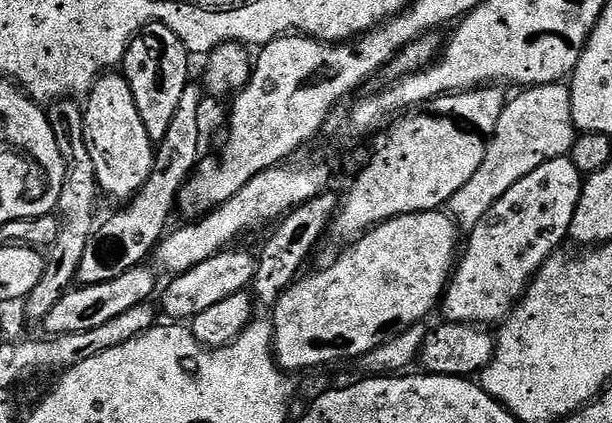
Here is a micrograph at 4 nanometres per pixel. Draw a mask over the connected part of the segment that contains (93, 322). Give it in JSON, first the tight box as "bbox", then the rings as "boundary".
{"bbox":[41,264,156,337],"boundary":[[[142,264],[135,269],[125,271],[125,275],[121,275],[117,279],[68,289],[61,299],[57,299],[57,307],[53,307],[53,311],[49,311],[47,318],[41,322],[44,334],[60,337],[66,333],[93,331],[93,327],[101,327],[105,323],[109,323],[109,319],[114,319],[116,315],[129,311],[129,307],[137,307],[150,302],[151,296],[155,293],[156,270],[147,268],[146,264]]]}

